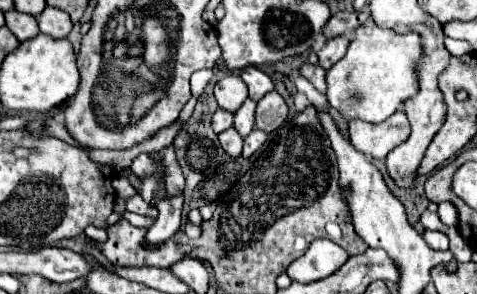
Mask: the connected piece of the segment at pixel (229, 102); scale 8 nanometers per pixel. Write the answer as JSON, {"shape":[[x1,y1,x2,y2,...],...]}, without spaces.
{"shape":[[226,75,222,81,218,81,214,85,214,97,216,97,216,101,222,109,234,113,246,101,248,89,246,89,246,83,240,77]]}

